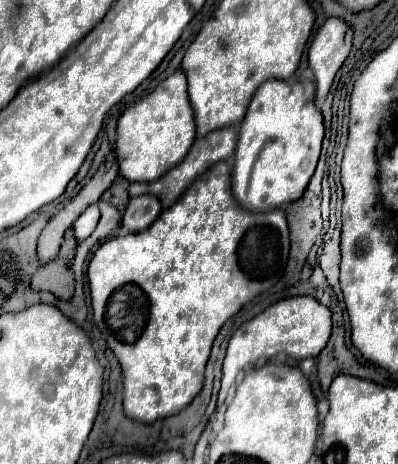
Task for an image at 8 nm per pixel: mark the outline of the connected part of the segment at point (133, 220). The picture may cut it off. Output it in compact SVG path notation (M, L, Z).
M135 196L129 200L123 214L123 228L127 232L141 232L149 228L161 212L157 196Z

